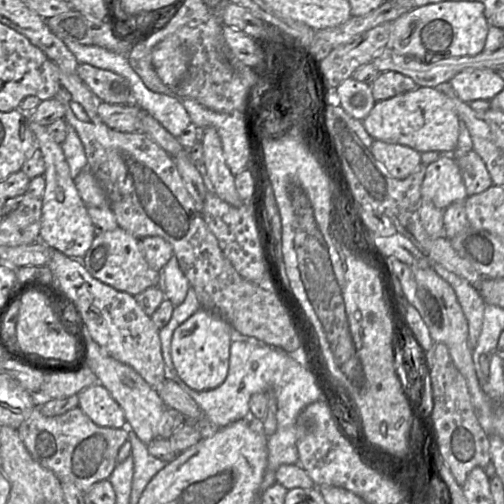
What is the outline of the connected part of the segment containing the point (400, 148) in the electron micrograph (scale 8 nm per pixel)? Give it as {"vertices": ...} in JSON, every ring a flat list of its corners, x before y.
{"vertices":[[374,140,369,150,383,169,396,179,408,177,422,163,420,152,401,144]]}

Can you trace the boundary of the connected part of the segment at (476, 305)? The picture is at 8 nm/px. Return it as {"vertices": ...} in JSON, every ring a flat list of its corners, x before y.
{"vertices":[[432,263,432,268,453,288,468,323,469,347,474,349,482,330,486,303,478,290,466,279,447,271,438,263]]}

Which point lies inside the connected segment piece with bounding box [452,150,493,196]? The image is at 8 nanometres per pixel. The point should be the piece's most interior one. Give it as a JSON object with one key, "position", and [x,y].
{"position":[476,178]}

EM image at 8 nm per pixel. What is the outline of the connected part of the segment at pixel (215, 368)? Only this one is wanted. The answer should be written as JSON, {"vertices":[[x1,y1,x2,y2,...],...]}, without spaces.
{"vertices":[[201,307,172,335,171,357,177,376,196,391,212,390,221,385,227,377,230,345,235,334,227,321]]}

